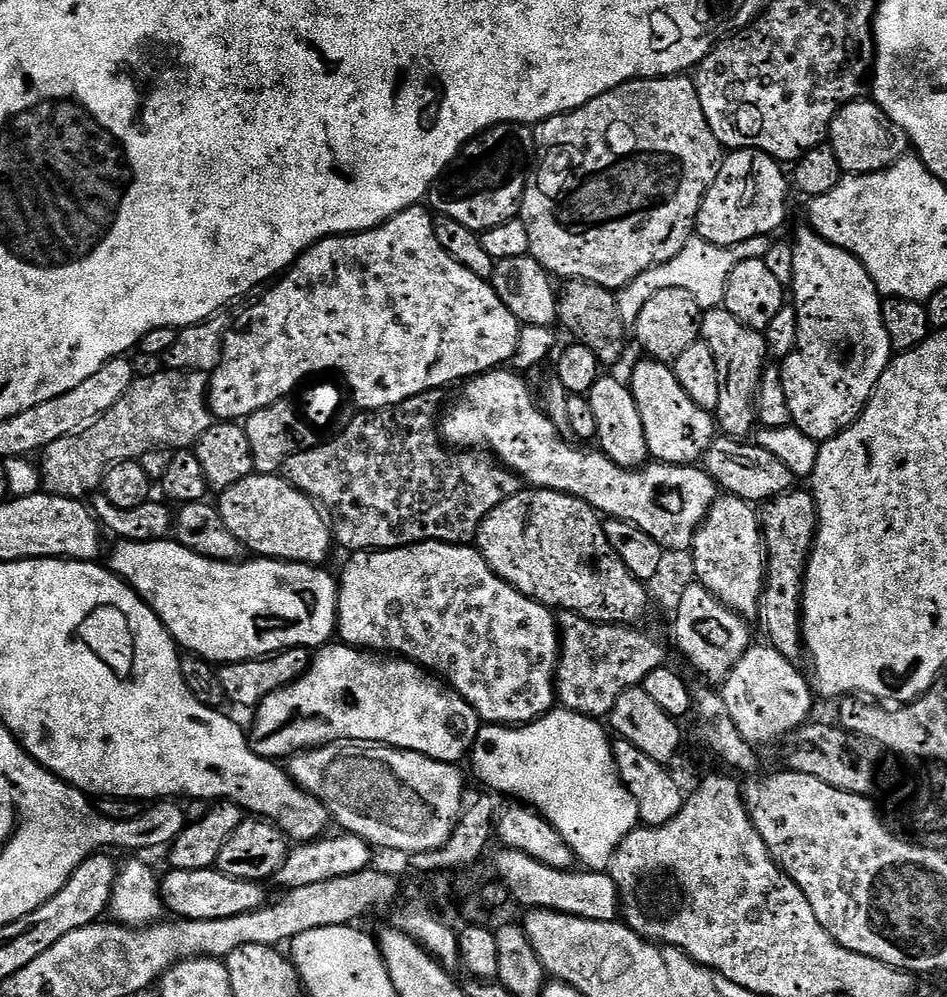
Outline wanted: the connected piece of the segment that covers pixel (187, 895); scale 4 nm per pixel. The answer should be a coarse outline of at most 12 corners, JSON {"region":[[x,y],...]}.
{"region":[[219,868],[159,877],[160,901],[185,920],[264,907],[263,883]]}

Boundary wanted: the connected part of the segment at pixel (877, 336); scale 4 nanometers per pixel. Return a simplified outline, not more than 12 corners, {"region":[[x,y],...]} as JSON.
{"region":[[792,244],[791,423],[833,440],[893,351],[862,262]]}

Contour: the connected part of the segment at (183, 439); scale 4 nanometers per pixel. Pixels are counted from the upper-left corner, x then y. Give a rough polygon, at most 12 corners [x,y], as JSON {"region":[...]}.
{"region":[[162,370],[38,460],[43,491],[83,501],[110,466],[195,446],[206,372]]}

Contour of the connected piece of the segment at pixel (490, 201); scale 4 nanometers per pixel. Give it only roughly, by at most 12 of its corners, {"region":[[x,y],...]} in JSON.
{"region":[[527,124],[475,136],[426,204],[478,234],[517,219]]}

